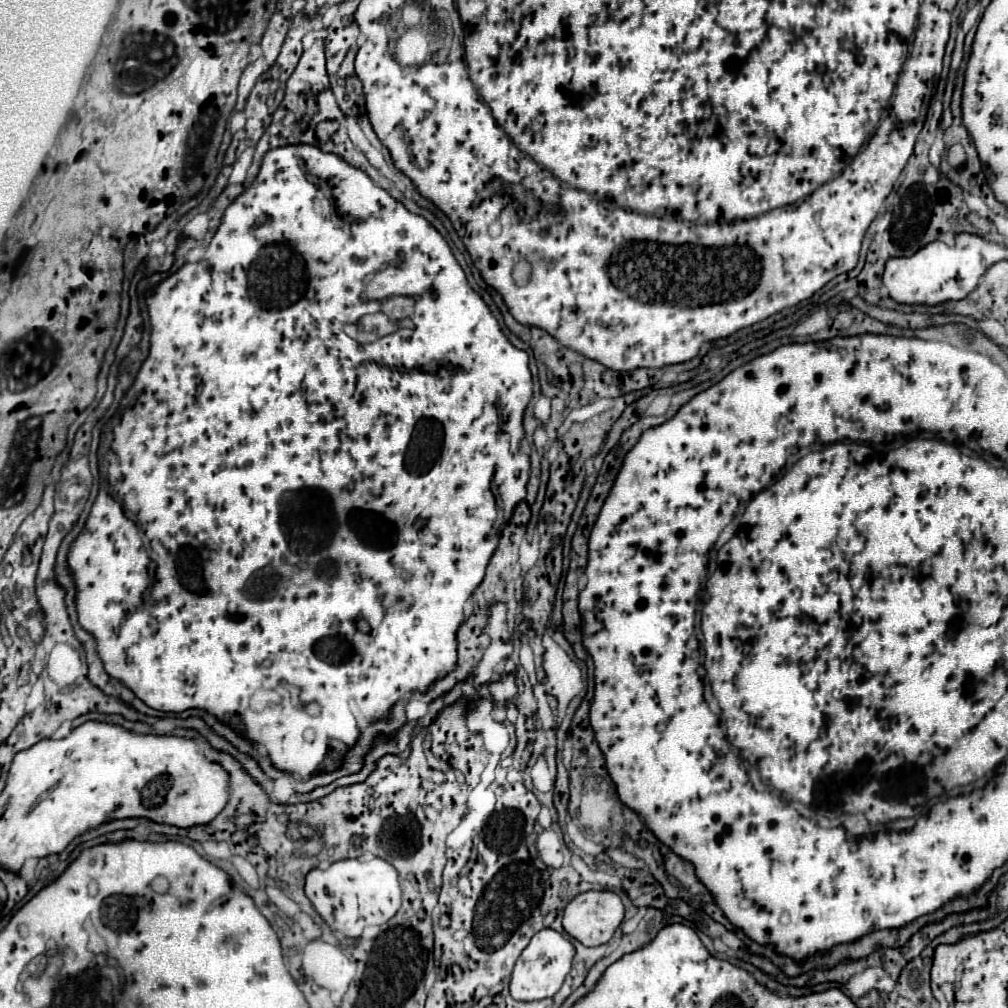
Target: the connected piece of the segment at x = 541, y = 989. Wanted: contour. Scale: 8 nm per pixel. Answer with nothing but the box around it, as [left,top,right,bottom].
[510,929,576,1001]

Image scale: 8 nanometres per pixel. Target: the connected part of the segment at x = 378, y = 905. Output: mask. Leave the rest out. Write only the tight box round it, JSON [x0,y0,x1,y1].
[304,859,400,939]

